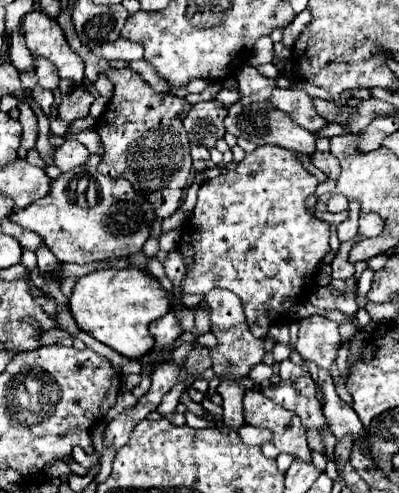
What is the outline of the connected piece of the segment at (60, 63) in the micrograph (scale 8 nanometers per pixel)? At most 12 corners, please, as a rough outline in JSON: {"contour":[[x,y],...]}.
{"contour":[[33,10],[21,26],[35,58],[51,60],[59,78],[83,82],[83,62],[57,20]]}

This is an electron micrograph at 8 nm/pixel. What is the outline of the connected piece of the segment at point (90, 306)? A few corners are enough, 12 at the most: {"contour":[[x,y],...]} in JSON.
{"contour":[[139,268],[81,276],[77,326],[127,358],[153,350],[149,324],[171,310]]}

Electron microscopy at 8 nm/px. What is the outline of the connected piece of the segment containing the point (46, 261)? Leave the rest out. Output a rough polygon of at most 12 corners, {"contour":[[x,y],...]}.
{"contour":[[44,244],[37,250],[37,264],[47,274],[58,260]]}

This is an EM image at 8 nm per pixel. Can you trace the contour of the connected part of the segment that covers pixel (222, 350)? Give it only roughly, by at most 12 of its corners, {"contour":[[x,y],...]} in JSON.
{"contour":[[229,290],[203,298],[217,346],[211,370],[239,382],[263,362],[265,340]]}

